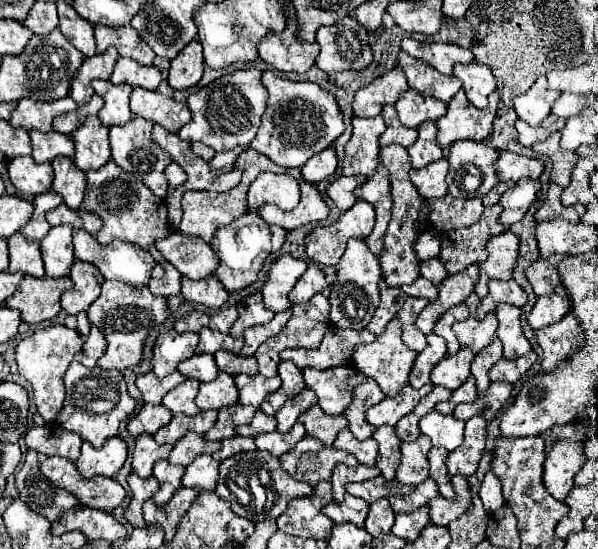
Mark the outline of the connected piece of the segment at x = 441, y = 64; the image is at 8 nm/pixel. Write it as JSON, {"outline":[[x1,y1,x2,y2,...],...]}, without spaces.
{"outline":[[403,39,403,51,423,63,435,67,443,75,451,75,455,63,473,61,473,53,455,43,421,43,417,39]]}

